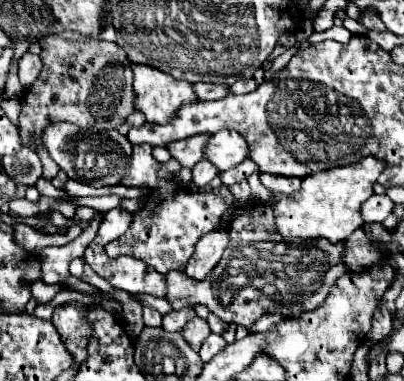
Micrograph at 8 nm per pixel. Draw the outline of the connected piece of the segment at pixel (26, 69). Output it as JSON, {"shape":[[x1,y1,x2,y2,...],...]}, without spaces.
{"shape":[[27,51,21,57,21,61,19,61,19,81,21,81,21,85,29,87,37,79,39,71,41,71,41,59,39,59,39,55]]}

